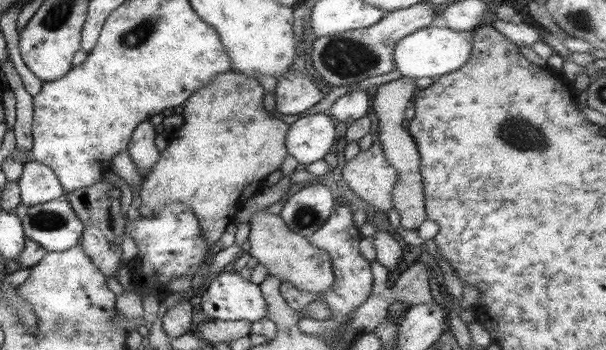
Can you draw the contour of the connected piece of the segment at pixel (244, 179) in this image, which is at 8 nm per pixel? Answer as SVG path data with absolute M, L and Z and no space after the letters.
M229 71L217 75L210 84L191 95L183 105L184 123L169 133L168 146L161 151L152 172L144 178L140 192L142 201L154 212L164 204L186 204L200 220L204 239L211 245L219 240L243 204L265 187L267 176L279 170L287 158L286 134L290 125L269 115L263 107L265 94L257 78Z

